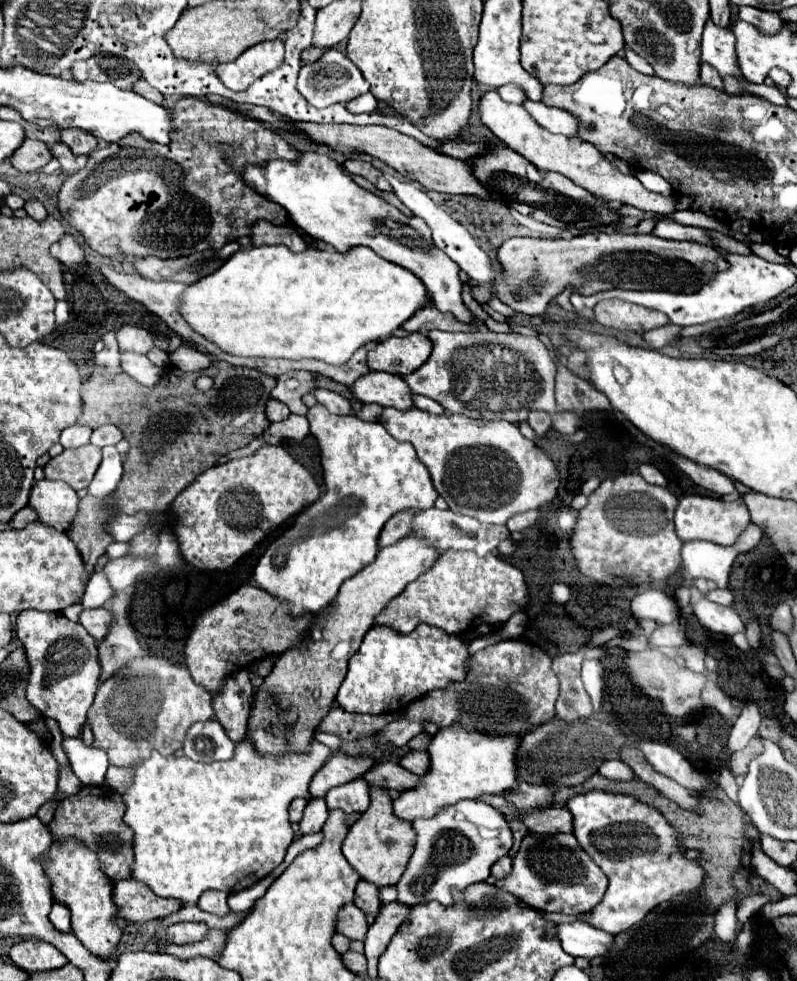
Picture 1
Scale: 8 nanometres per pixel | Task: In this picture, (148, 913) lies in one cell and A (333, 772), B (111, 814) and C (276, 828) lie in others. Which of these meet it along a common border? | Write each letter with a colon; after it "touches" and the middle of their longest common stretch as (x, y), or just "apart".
A: apart
B: touches (121, 879)
C: touches (154, 892)

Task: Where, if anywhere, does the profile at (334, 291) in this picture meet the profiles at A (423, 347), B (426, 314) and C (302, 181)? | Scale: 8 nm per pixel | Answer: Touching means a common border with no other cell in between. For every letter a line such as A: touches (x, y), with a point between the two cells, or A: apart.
A: touches (384, 339)
B: touches (413, 314)
C: touches (391, 262)

